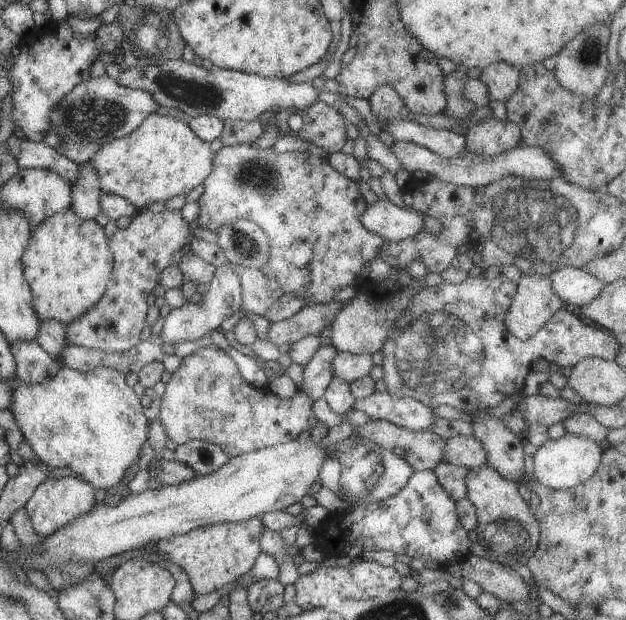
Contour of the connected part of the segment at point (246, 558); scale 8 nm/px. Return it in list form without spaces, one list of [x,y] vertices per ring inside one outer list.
[[[261,517],[242,522],[221,522],[199,526],[183,535],[170,536],[157,542],[158,556],[183,568],[189,576],[195,595],[210,594],[223,586],[238,581],[254,566],[260,550],[260,536],[265,526]]]

